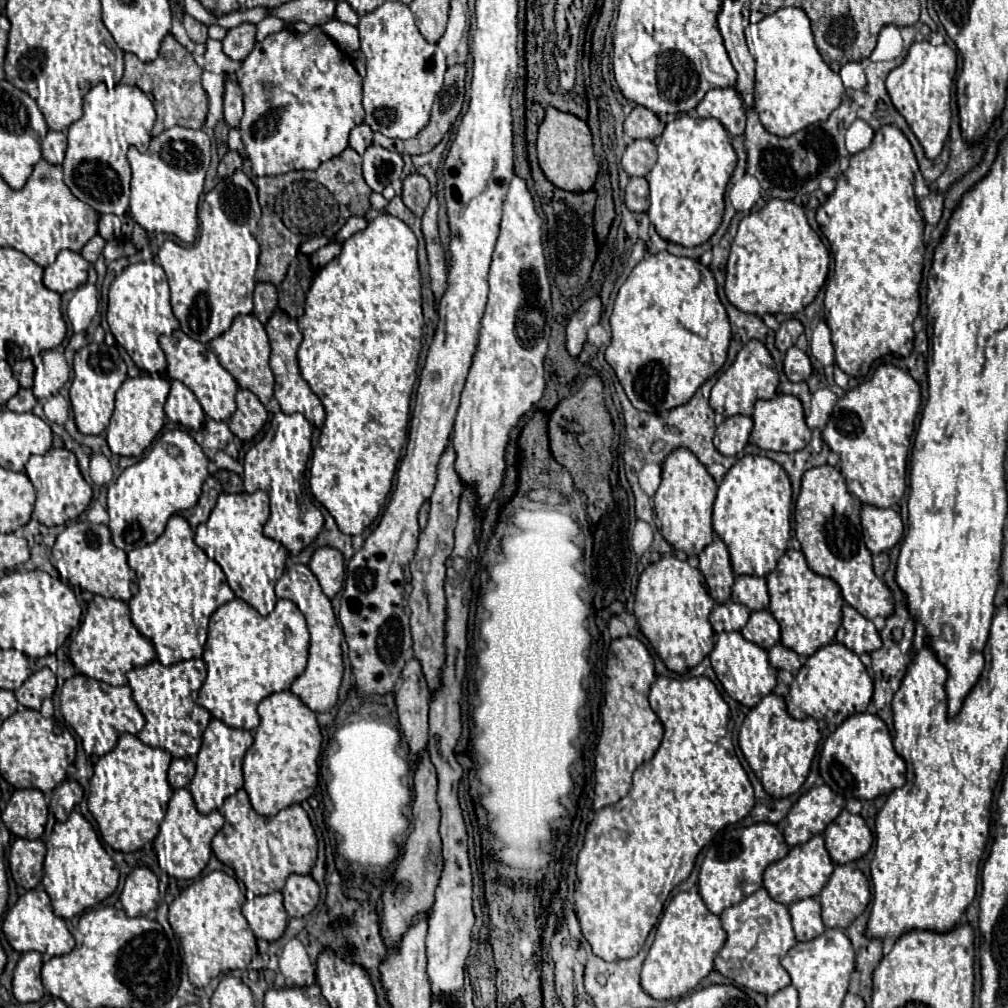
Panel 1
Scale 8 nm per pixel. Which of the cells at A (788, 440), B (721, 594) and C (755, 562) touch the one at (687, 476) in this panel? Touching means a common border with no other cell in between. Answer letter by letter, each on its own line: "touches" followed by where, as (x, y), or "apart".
A: apart
B: touches (707, 545)
C: touches (712, 511)

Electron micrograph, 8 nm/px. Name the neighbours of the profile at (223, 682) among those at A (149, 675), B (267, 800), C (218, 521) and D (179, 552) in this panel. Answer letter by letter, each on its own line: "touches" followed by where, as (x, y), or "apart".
A: touches (200, 688)
B: touches (261, 701)
C: touches (254, 607)
D: touches (208, 623)

